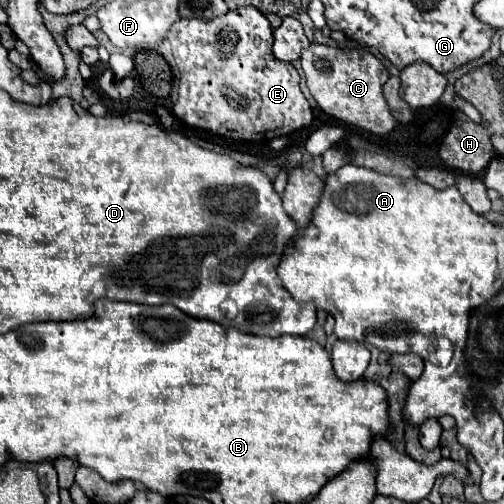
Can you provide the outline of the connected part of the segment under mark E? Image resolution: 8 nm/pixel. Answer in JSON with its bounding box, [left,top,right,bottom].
[168,6,312,142]

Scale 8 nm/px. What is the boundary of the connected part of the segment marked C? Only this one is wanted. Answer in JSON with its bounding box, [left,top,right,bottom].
[302,44,396,134]

